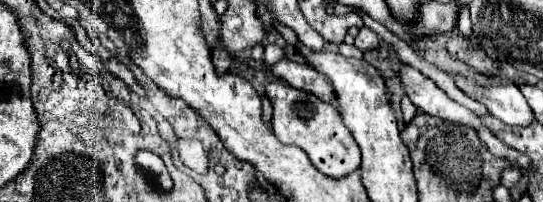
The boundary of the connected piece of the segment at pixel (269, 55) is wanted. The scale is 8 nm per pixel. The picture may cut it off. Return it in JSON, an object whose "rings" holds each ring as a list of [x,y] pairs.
{"rings":[[[267,44],[264,48],[264,60],[269,65],[276,64],[284,57],[283,49],[276,44]]]}

